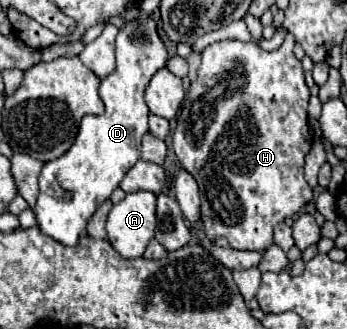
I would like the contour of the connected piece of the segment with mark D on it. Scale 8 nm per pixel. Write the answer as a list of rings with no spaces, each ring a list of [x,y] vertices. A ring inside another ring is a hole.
[[[139,17],[127,23],[117,35],[117,69],[101,81],[99,97],[105,103],[103,115],[87,115],[71,149],[45,163],[39,175],[39,197],[33,209],[43,235],[63,243],[77,245],[91,213],[111,197],[125,173],[139,161],[141,137],[149,131],[149,109],[143,95],[151,77],[165,67],[167,49],[157,35],[155,21]]]

